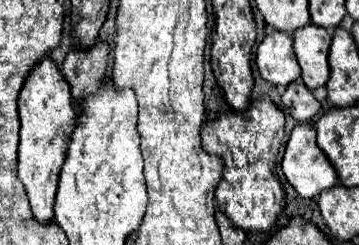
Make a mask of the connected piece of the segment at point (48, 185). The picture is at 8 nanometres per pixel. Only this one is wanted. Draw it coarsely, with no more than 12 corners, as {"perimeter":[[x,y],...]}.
{"perimeter":[[50,55],[18,97],[18,179],[34,217],[52,207],[70,87]]}

